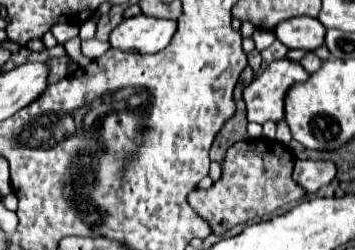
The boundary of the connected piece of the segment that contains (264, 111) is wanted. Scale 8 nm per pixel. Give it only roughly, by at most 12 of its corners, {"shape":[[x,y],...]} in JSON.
{"shape":[[287,58],[243,90],[249,122],[283,118],[287,86],[309,74]]}

